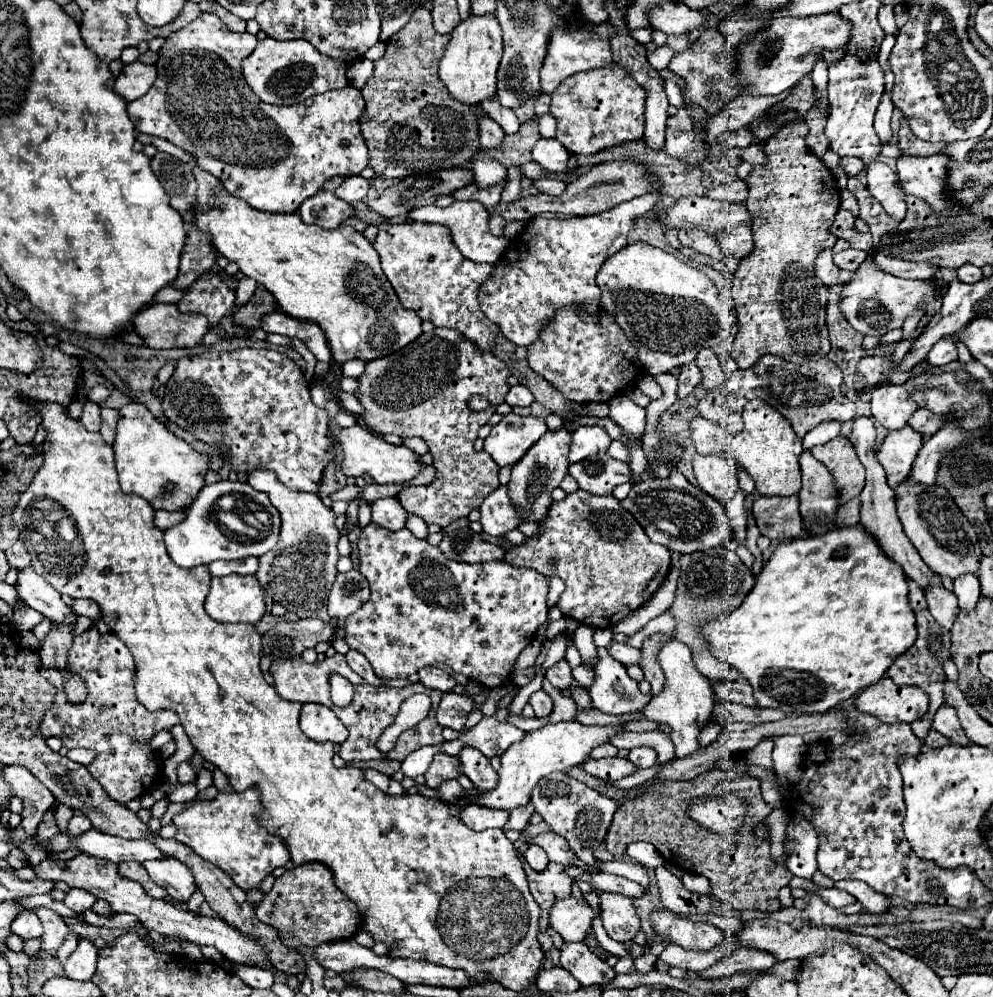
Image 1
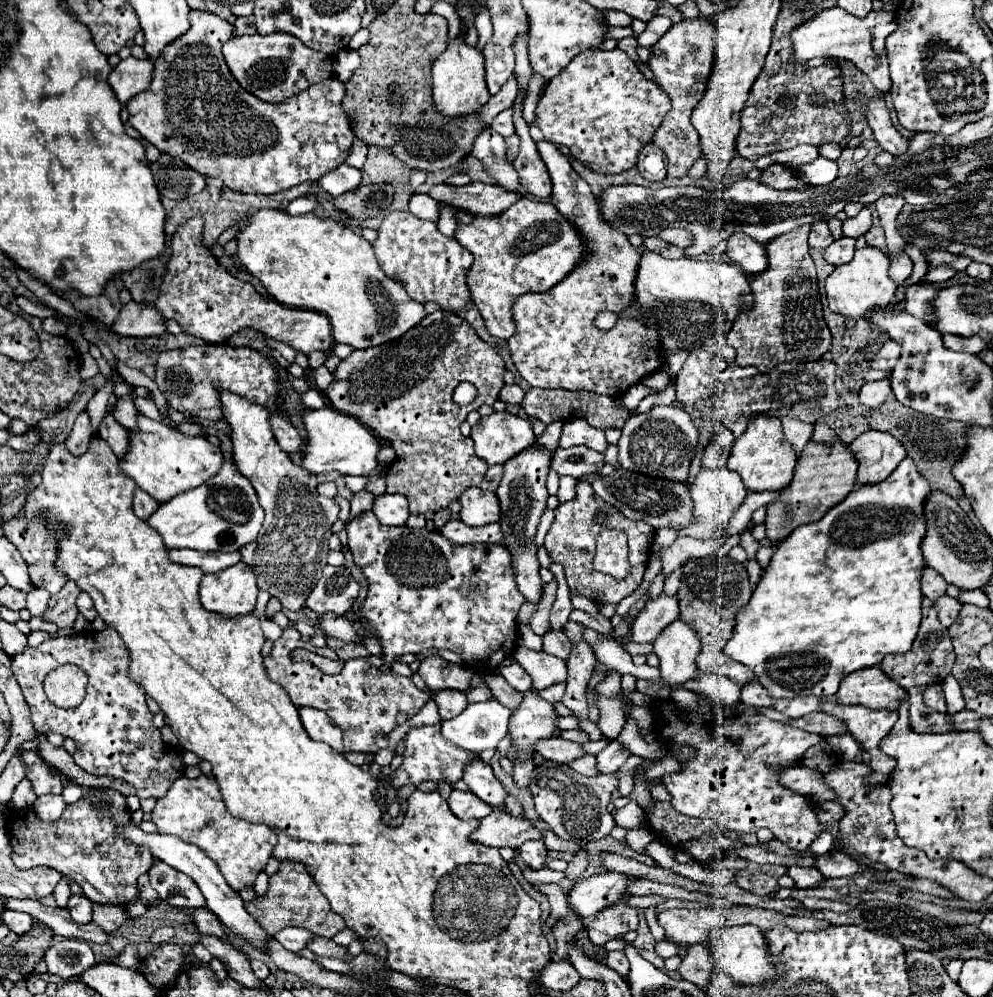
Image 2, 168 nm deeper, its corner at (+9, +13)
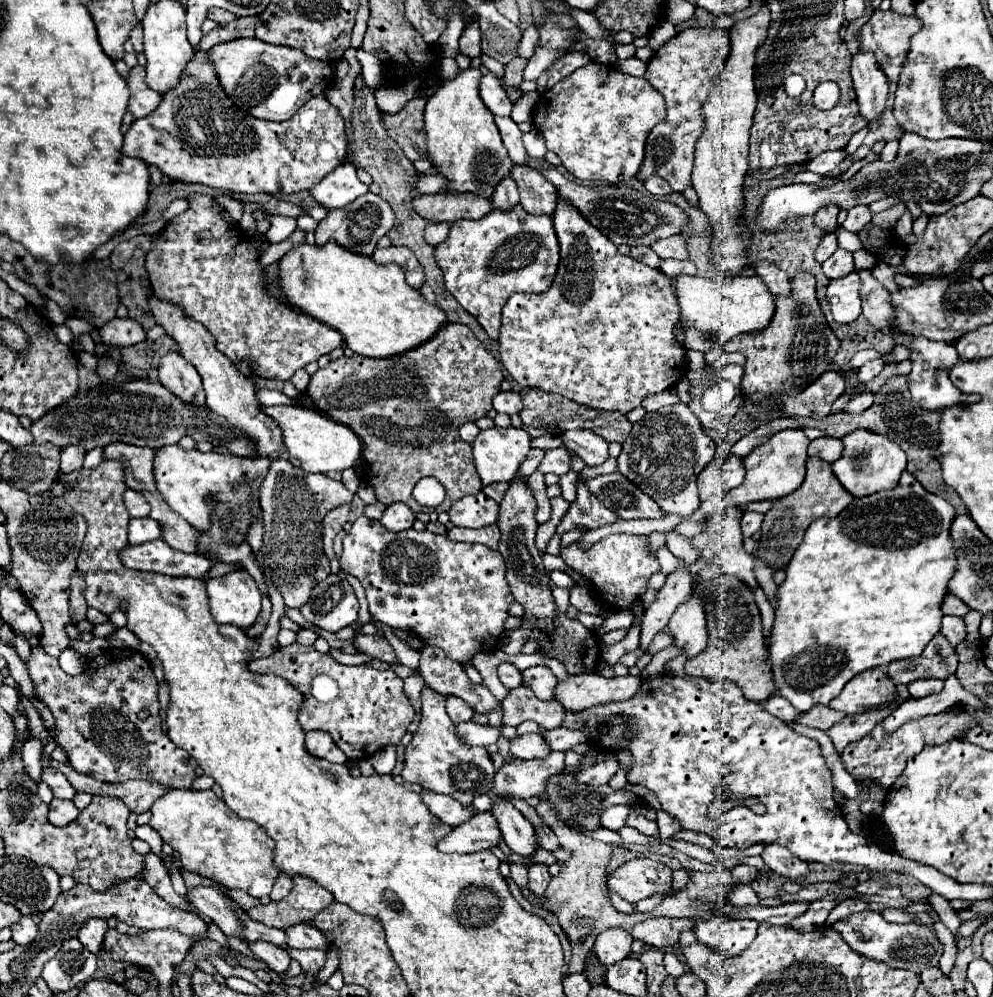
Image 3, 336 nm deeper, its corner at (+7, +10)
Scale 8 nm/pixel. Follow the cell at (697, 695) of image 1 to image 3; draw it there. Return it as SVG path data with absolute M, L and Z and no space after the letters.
M692 593L692 597L670 617L668 629L674 635L676 645L684 647L686 657L696 657L702 653L708 643L704 599L698 593Z

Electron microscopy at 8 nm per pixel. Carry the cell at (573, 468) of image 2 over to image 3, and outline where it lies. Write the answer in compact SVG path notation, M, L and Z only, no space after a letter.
M548 449L544 451L544 457L538 467L540 473L554 473L564 475L570 471L570 455L566 449Z

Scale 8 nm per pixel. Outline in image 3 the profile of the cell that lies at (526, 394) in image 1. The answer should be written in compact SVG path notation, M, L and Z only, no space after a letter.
M508 391L508 393L498 393L492 401L494 409L498 413L506 413L506 415L514 415L514 413L520 413L522 409L522 399L518 393L514 391Z

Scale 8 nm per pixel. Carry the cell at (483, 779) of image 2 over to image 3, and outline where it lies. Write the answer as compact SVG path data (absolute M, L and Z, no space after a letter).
M506 799L496 801L492 813L500 825L506 845L520 857L532 857L538 849L538 839L534 827L524 819L524 815Z

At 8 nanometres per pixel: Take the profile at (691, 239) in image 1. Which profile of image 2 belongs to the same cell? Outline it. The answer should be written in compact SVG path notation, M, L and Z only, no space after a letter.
M666 228L658 236L666 242L670 242L670 244L676 244L676 246L682 246L682 248L692 244L692 234L688 230L682 230L682 228Z

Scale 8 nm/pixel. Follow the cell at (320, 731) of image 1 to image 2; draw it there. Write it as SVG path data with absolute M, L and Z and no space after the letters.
M300 706L298 710L300 710L300 720L302 720L302 724L304 724L304 728L312 740L326 742L334 750L344 752L342 728L336 726L334 720L330 720L324 710L314 710L312 706Z

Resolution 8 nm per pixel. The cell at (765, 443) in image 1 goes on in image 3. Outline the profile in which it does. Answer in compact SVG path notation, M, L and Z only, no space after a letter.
M784 429L770 437L764 445L756 447L748 457L744 457L744 469L746 469L746 479L744 483L728 493L726 501L728 505L736 505L744 509L744 505L752 501L764 501L764 499L780 499L788 493L794 493L804 477L806 477L806 459L808 459L808 449L810 439L804 435L802 429Z

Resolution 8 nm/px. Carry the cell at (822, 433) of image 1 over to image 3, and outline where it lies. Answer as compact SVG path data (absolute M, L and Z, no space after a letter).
M818 437L810 443L808 453L820 457L822 461L834 463L842 453L842 441L836 439L836 437Z

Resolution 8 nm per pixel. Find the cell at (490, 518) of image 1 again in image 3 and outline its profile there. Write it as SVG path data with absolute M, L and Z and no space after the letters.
M480 491L454 501L448 515L456 527L486 527L498 521L498 503Z

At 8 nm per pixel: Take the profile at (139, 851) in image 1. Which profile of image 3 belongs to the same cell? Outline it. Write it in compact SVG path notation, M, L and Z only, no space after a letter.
M256 941L256 943L250 943L248 947L256 957L260 957L266 965L270 965L272 971L276 971L276 973L286 973L288 971L290 957L284 953L284 949L280 949L276 945L270 945L266 941Z

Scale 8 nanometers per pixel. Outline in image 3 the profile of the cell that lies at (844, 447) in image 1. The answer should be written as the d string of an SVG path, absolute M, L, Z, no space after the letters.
M810 457L806 463L806 479L804 483L790 495L776 499L772 509L764 515L762 523L762 539L760 547L756 551L756 557L760 557L772 571L786 569L790 563L794 551L802 543L802 537L808 529L808 525L818 517L836 517L854 497L840 485L836 475L832 473L832 465L826 461L820 461L818 457Z

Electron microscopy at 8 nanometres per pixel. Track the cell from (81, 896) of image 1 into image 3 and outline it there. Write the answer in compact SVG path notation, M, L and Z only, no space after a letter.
M90 919L78 933L78 939L82 941L82 945L92 951L98 953L102 949L102 941L104 941L104 933L106 933L108 925L104 919Z

